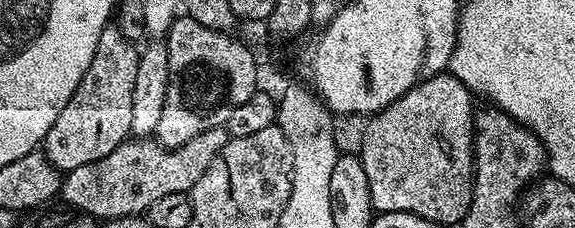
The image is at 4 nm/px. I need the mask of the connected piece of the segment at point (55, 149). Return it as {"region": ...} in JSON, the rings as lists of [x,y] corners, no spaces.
{"region":[[[107,24],[104,32],[100,32],[100,41],[96,43],[96,56],[92,56],[92,64],[88,64],[88,72],[84,72],[84,80],[72,92],[72,100],[64,104],[60,116],[56,116],[56,124],[48,128],[48,136],[44,143],[46,159],[60,172],[69,172],[84,164],[92,164],[108,152],[112,152],[122,142],[131,137],[132,128],[132,91],[136,85],[136,68],[140,50],[131,39],[119,32],[117,25]]]}

